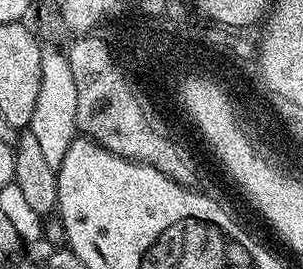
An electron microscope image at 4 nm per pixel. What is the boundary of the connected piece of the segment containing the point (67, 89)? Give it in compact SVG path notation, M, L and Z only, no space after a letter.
M50 46L45 47L41 56L40 91L36 98L36 107L32 112L28 132L39 141L44 160L55 170L63 163L68 148L78 136L76 103L76 82L73 79L67 55L61 51L59 53Z

